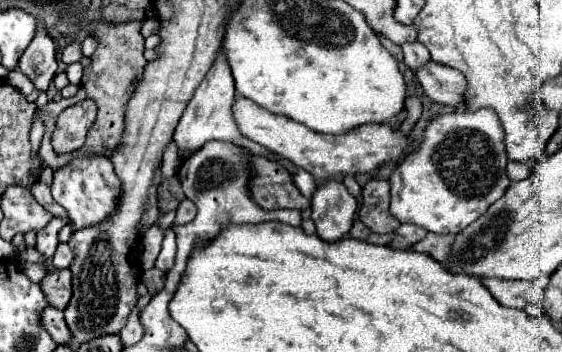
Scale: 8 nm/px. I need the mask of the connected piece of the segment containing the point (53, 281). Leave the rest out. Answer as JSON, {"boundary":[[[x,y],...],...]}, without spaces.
{"boundary":[[[52,268],[44,276],[40,286],[48,298],[48,304],[52,304],[58,310],[64,310],[68,306],[68,302],[72,298],[72,274],[68,270]]]}

